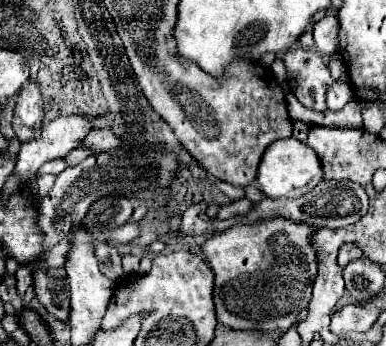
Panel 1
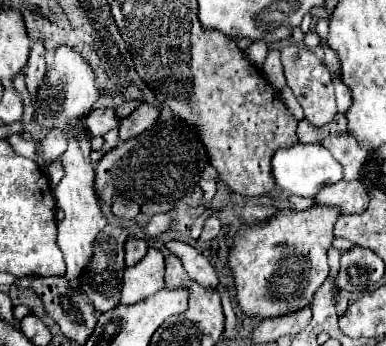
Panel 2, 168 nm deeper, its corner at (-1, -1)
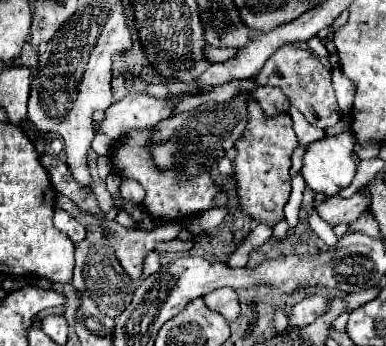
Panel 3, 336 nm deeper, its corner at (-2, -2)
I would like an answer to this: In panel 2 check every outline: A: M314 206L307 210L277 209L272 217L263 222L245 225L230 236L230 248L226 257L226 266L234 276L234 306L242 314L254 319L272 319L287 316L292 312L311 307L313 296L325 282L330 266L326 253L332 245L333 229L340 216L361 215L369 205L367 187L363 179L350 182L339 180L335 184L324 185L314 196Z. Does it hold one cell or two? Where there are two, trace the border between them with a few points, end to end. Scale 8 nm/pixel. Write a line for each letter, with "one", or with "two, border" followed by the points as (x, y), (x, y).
A: two, border (314, 205), (334, 206), (340, 215)

